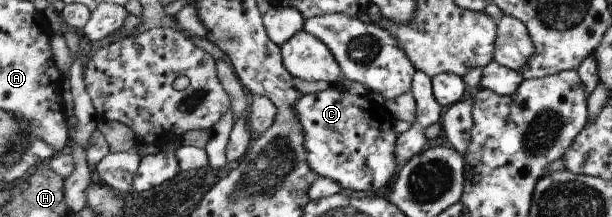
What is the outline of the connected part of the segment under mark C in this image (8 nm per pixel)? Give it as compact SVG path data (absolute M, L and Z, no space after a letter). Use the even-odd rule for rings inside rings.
M336 86L323 92L304 94L294 112L304 128L304 146L308 165L319 177L336 180L342 191L378 192L396 174L399 134L394 130L395 119L385 107L376 106L368 96L356 96Z

